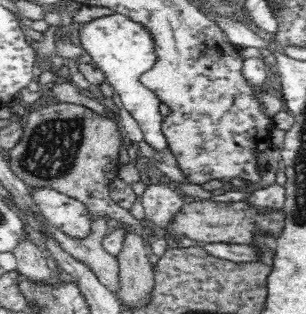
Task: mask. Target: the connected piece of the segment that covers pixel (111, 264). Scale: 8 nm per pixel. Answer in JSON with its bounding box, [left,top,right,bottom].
[54,218,119,292]

